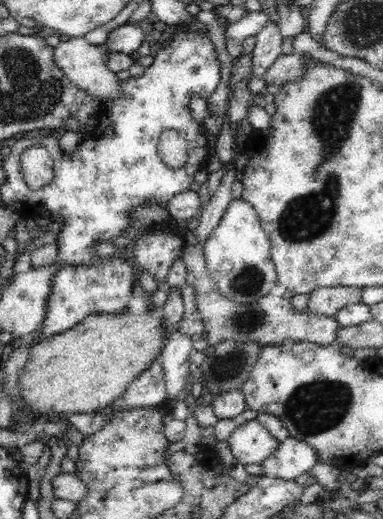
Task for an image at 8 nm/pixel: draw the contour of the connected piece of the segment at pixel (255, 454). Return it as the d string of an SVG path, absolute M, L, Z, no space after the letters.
M256 419L245 421L228 438L231 455L241 465L261 464L276 452L280 443Z

